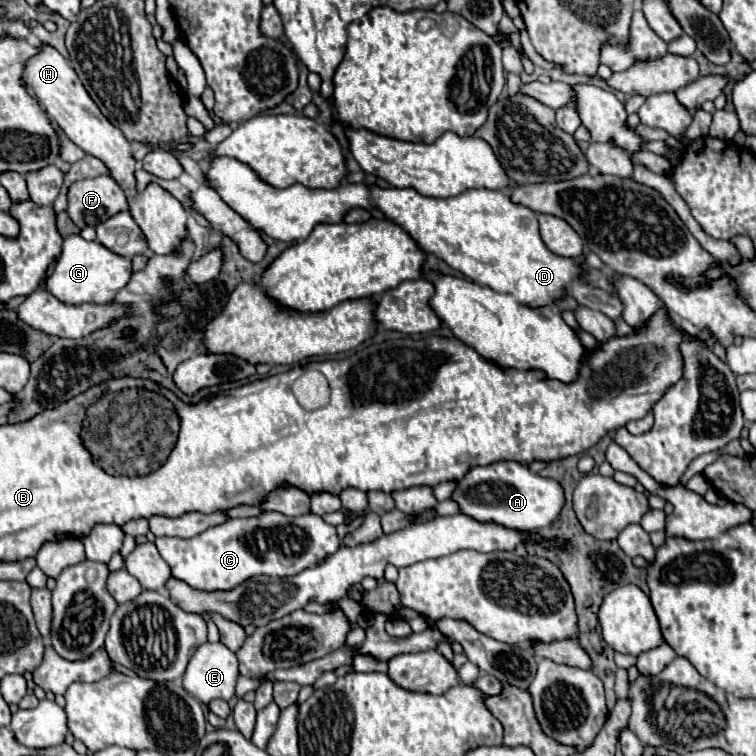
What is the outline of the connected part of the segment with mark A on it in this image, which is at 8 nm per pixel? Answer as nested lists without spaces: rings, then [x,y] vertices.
[[[497,462],[491,466],[475,466],[465,478],[455,482],[457,488],[451,494],[451,500],[459,504],[459,512],[477,520],[477,522],[495,522],[511,530],[537,530],[549,526],[563,508],[563,488],[539,474],[529,472],[529,468],[517,462]]]

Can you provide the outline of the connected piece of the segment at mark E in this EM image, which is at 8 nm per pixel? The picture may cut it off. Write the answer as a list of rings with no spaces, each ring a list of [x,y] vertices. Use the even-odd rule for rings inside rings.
[[[221,642],[201,644],[183,674],[183,686],[197,700],[209,704],[213,698],[235,696],[237,656]]]

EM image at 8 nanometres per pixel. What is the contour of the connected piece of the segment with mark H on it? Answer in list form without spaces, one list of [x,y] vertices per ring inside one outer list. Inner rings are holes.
[[[41,46],[41,52],[29,60],[25,68],[25,80],[27,86],[37,94],[41,106],[45,112],[59,124],[59,128],[69,136],[71,142],[75,142],[85,154],[91,154],[99,158],[107,168],[113,180],[117,180],[125,192],[137,190],[135,180],[135,156],[131,142],[125,138],[125,134],[113,126],[97,108],[97,104],[87,94],[85,86],[81,84],[75,70],[69,66],[69,62],[51,46]]]

